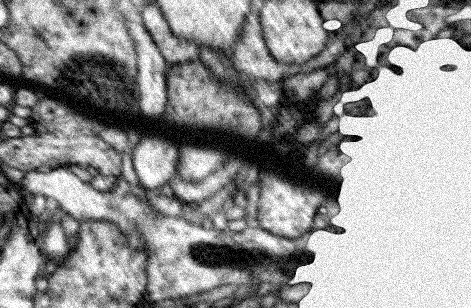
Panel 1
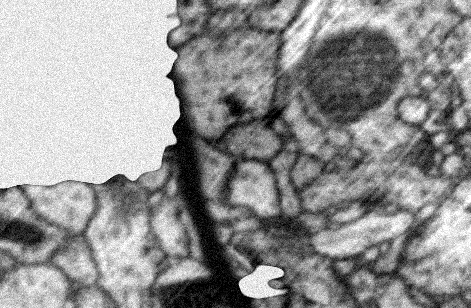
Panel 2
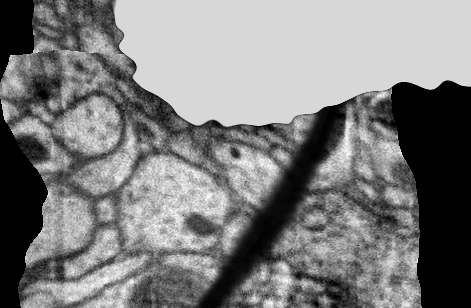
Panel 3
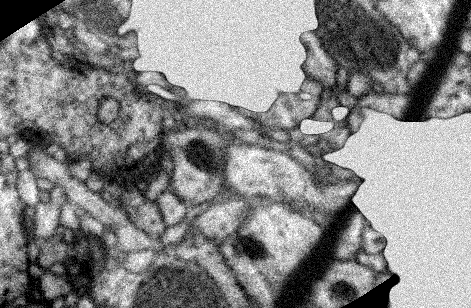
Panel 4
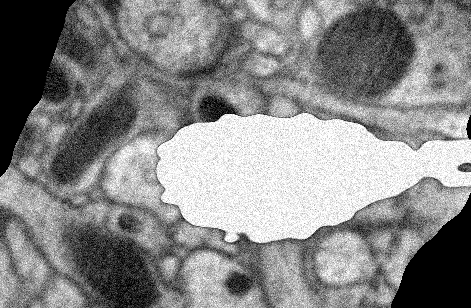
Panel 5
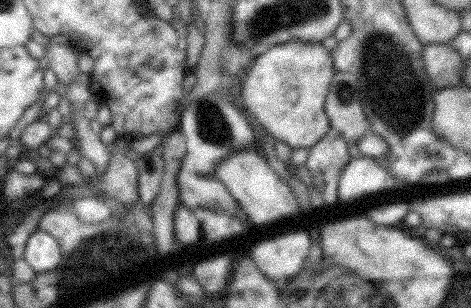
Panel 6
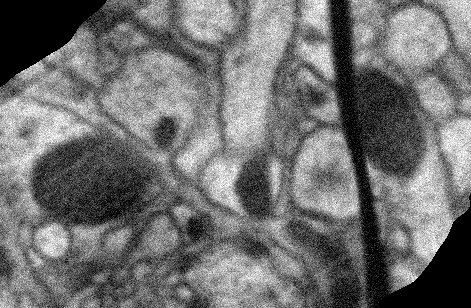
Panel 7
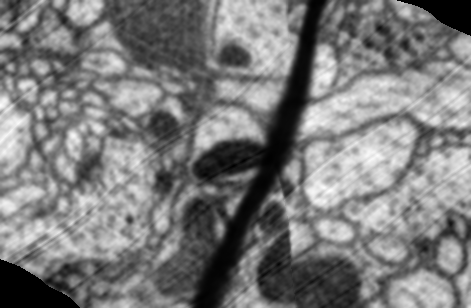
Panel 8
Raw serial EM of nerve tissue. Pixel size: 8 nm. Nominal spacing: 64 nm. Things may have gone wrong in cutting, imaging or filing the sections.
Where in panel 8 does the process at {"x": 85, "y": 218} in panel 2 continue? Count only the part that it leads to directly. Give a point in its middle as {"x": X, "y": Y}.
{"x": 421, "y": 298}

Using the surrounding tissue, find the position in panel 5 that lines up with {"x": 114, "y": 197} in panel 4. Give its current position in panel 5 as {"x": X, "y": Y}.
{"x": 244, "y": 14}

